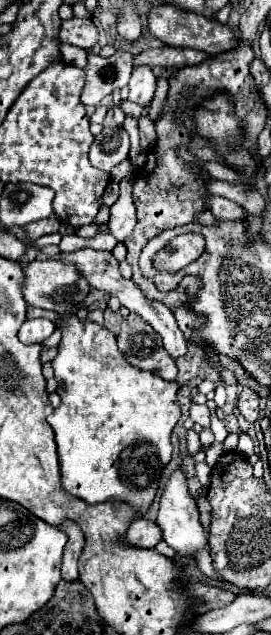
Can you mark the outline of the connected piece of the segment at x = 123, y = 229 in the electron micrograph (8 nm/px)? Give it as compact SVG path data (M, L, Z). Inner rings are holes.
M128 176L120 182L120 196L110 206L108 230L118 238L118 242L124 242L136 228L136 212L130 192L132 192L132 178Z

